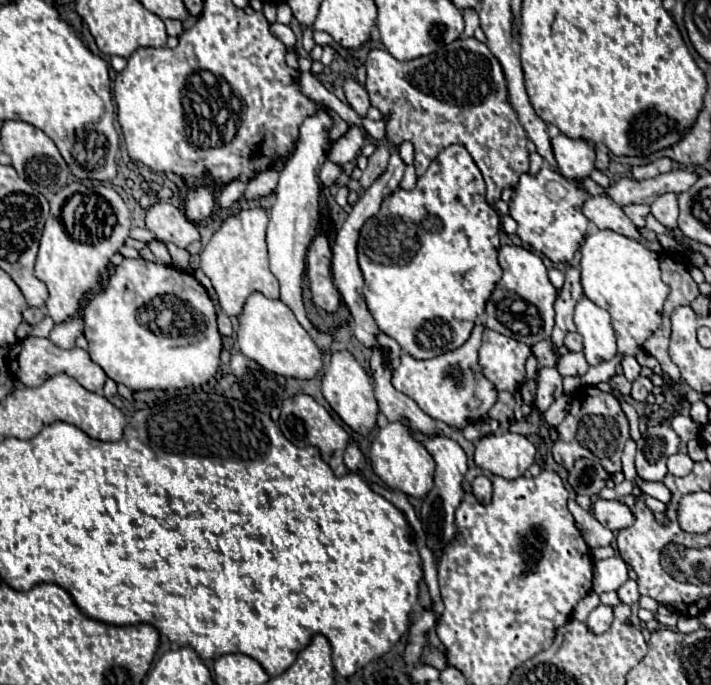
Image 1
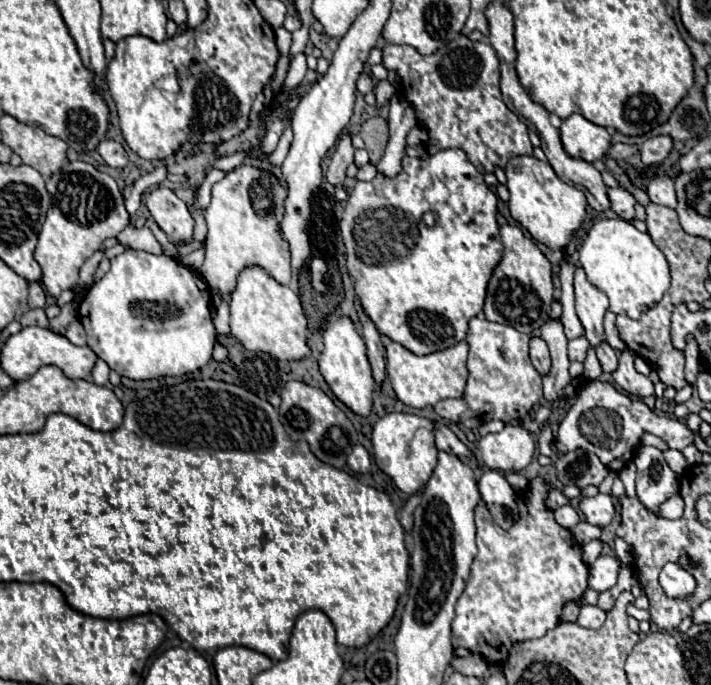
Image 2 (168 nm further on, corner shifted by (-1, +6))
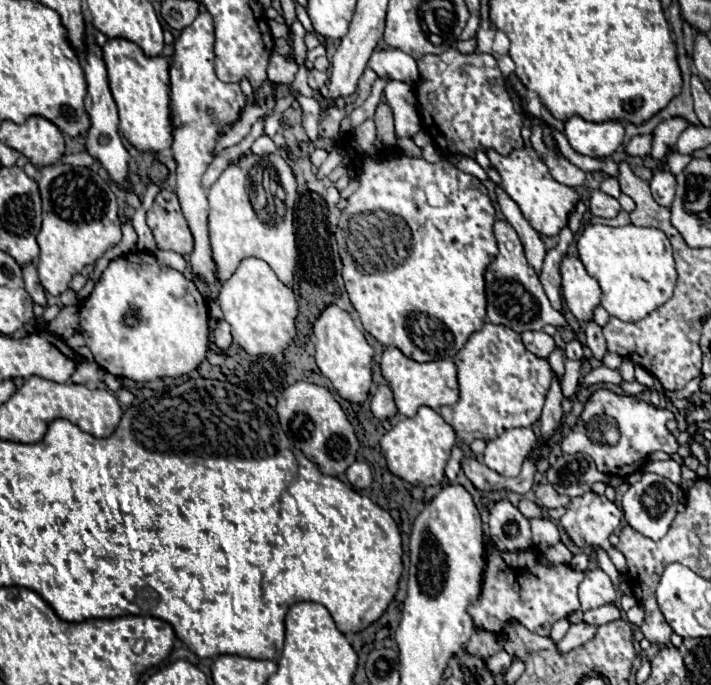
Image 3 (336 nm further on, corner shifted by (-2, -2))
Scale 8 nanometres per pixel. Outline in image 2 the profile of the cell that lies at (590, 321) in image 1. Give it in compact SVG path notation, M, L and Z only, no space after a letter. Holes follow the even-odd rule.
M581 266L575 270L575 308L589 344L595 346L599 340L605 340L603 316L609 308L609 302L607 296L587 280Z

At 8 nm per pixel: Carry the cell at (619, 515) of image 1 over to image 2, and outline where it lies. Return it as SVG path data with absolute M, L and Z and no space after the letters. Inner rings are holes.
M597 494L595 498L583 498L579 502L579 510L583 512L589 524L599 526L599 528L609 526L611 520L615 518L615 508L613 508L609 494Z

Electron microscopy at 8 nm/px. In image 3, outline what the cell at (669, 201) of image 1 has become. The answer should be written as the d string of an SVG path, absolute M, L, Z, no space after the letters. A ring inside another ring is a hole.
M662 170L662 172L656 172L650 180L650 188L652 188L652 196L654 200L660 204L660 206L666 206L670 208L672 204L672 198L674 198L674 188L676 188L676 180L670 172Z

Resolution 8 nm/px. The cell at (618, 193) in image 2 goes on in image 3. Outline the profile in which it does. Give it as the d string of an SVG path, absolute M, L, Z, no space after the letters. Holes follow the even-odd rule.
M594 190L592 192L592 198L590 198L590 212L594 216L600 216L600 218L616 218L620 214L622 206L616 198L600 192L600 190Z

